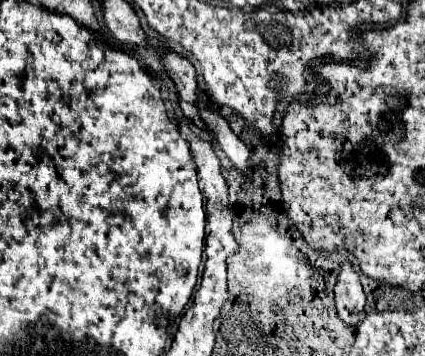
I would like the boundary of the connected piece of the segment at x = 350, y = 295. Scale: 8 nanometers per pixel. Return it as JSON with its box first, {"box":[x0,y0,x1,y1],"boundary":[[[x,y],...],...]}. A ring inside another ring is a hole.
{"box":[335,262,365,326],"boundary":[[[351,262],[341,264],[335,284],[335,306],[339,316],[351,326],[355,326],[363,314],[365,292],[359,282],[359,274],[355,272]]]}

